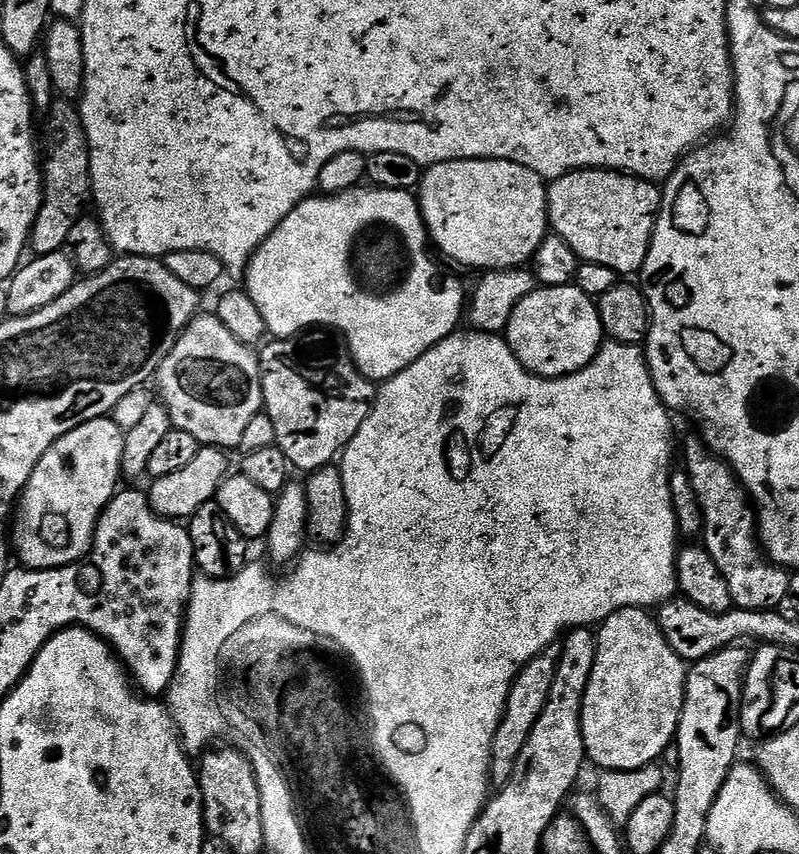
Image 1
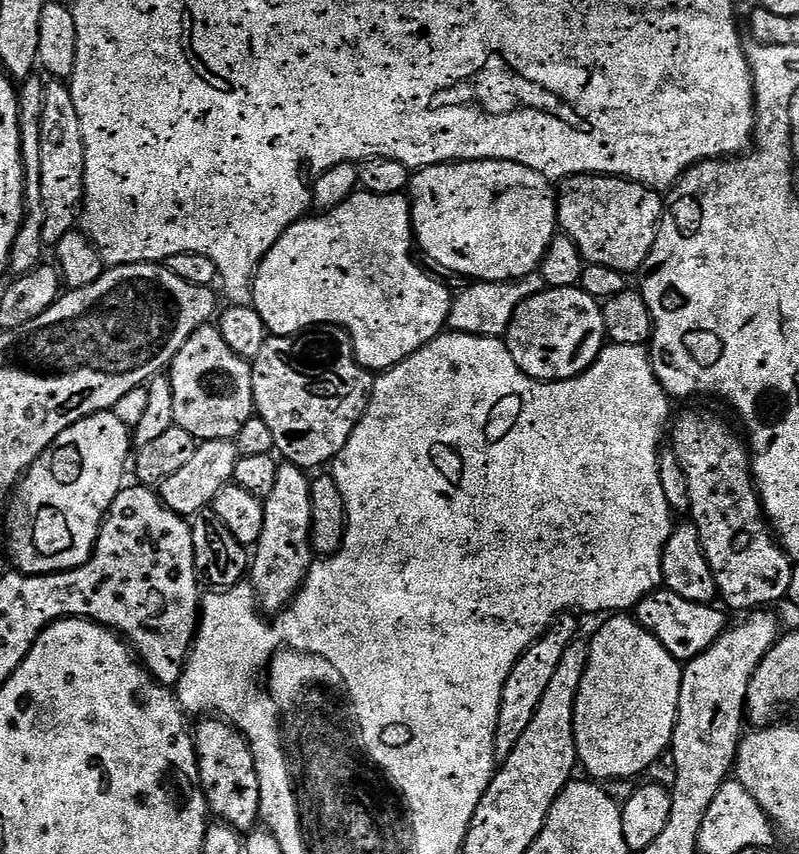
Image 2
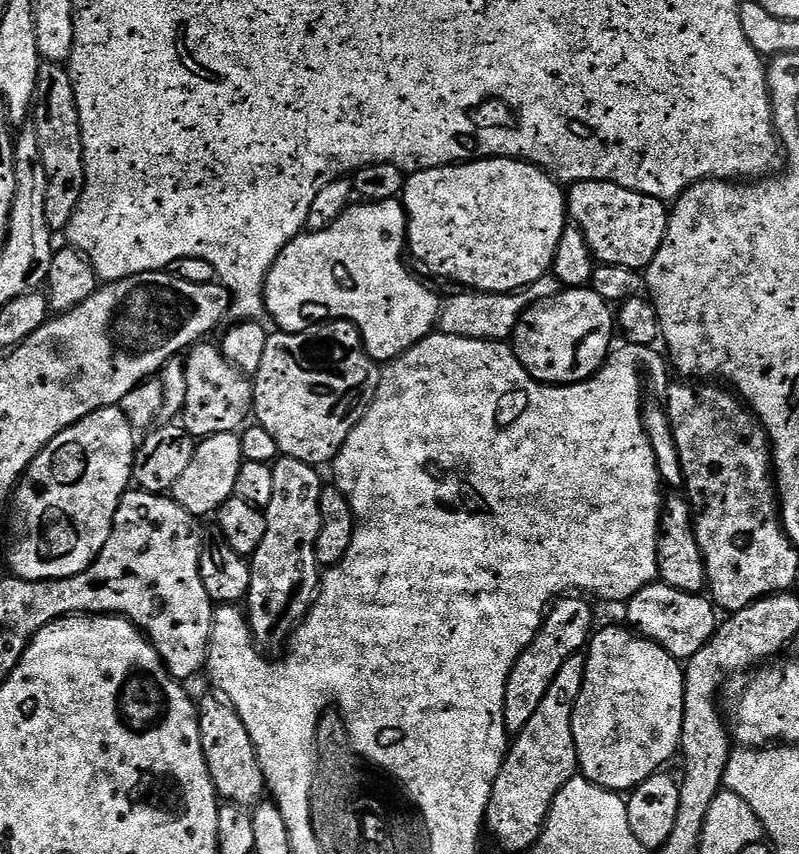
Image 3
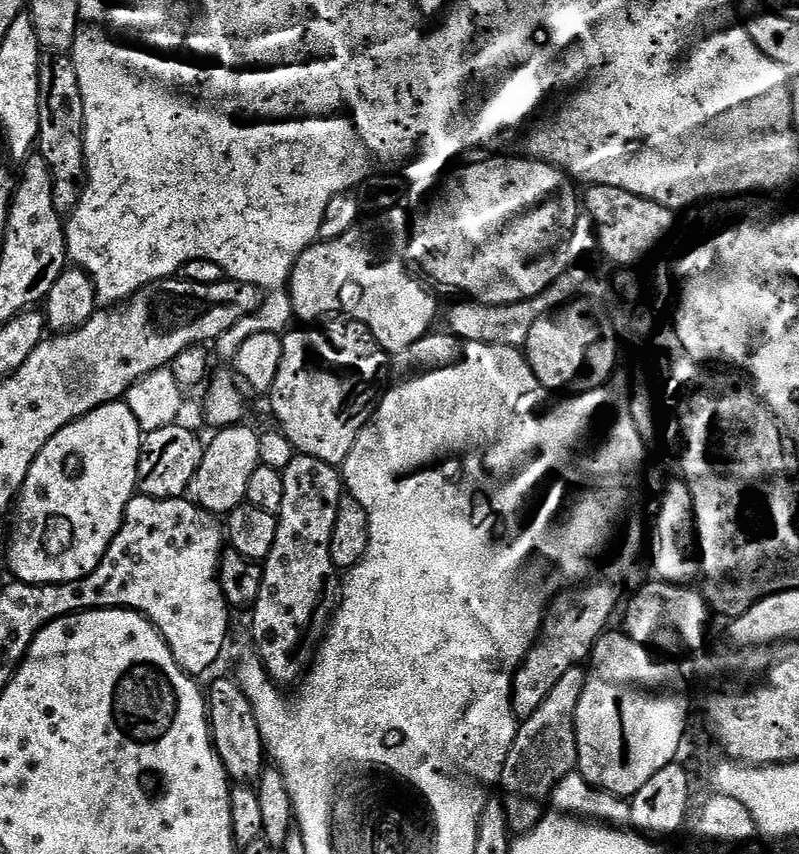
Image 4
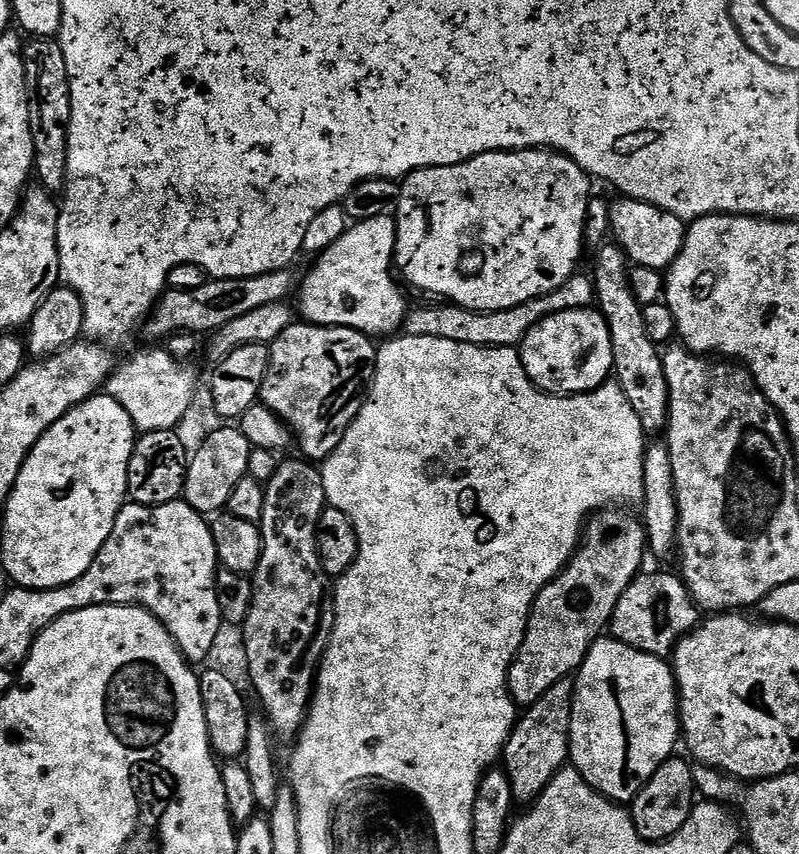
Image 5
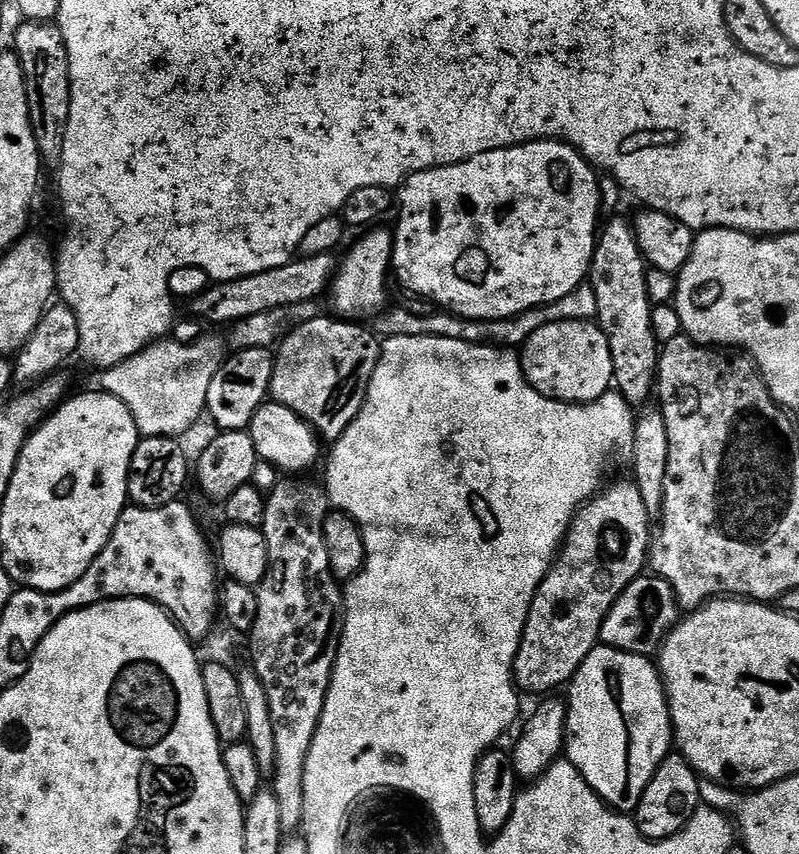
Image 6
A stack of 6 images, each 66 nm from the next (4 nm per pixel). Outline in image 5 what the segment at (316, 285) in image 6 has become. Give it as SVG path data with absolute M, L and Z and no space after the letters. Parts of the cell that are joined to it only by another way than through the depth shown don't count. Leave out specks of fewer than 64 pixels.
M291 267L279 268L266 274L258 274L241 280L209 279L208 283L198 286L198 290L165 291L161 295L154 315L147 321L146 332L152 336L169 338L176 333L211 334L217 332L226 322L234 322L234 318L242 318L242 314L250 314L250 310L258 310L258 306L282 304L289 299L288 295L298 288L298 276L292 273Z

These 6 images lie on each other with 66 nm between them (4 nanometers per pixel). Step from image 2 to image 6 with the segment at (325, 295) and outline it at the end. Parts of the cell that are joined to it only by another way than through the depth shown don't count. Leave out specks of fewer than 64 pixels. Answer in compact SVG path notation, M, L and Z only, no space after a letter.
M384 226L373 227L361 235L365 236L345 254L344 260L342 256L336 274L332 277L330 297L332 296L332 304L336 307L335 315L349 322L363 321L363 316L375 317L385 311L389 303L388 276L390 280L394 236L389 229L387 232L380 227Z

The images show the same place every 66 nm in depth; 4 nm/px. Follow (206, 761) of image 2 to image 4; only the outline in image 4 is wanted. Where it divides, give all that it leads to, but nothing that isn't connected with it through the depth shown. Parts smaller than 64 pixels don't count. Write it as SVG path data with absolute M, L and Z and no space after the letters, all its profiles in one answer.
M216 680L206 688L208 727L212 733L212 747L229 777L236 782L252 782L259 777L266 764L264 743L258 730L258 722L239 683L232 680Z

